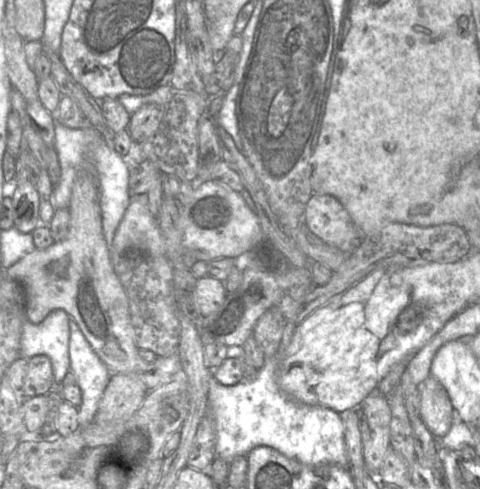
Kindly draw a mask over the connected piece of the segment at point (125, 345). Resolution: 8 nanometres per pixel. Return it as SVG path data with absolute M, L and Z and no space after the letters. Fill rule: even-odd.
M83 170L79 176L74 181L70 203L69 203L69 212L70 212L70 225L69 232L64 240L54 242L52 245L45 249L34 249L32 252L23 256L20 260L11 265L8 269L4 270L4 274L16 281L18 281L24 288L25 298L26 298L26 318L33 324L41 323L52 311L56 309L64 310L70 318L74 319L77 325L80 327L83 332L85 338L91 345L92 349L98 355L98 357L102 360L102 362L107 366L111 374L115 373L124 373L124 374L135 374L147 387L148 392L155 390L157 387L168 383L173 375L182 369L180 356L178 352L174 352L167 356L158 356L158 358L151 363L146 363L138 354L139 348L136 345L136 336L135 331L131 322L130 309L129 309L129 301L126 295L126 292L117 277L111 262L111 251L106 244L106 240L104 238L103 229L102 229L102 218L101 218L101 209L99 203L99 190L98 190L98 182L96 180L95 174L92 170Z

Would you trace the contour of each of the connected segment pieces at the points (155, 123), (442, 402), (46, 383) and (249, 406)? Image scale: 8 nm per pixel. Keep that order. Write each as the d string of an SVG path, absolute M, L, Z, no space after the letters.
M146 104L133 113L127 127L132 141L143 142L154 135L164 117L165 108L156 104Z
M432 376L419 385L420 417L434 438L441 439L453 424L453 407L444 387Z
M36 355L28 360L28 371L20 394L24 398L48 394L53 382L52 363L46 355Z
M292 321L286 323L277 354L265 360L253 381L242 380L226 386L214 377L210 379L207 414L213 419L216 431L215 457L230 463L237 456L247 456L257 446L269 446L305 465L348 467L340 413L327 407L302 403L287 395L278 385L278 369L297 325Z

